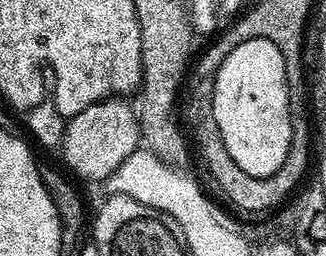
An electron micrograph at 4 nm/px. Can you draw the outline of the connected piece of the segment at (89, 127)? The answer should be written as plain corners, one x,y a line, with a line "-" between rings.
110,97
101,100
100,103
90,103
82,106
77,114
68,116
65,133
59,146
59,153
65,158
65,163
81,179
98,179
104,181
131,157
131,153
138,150
142,142
141,125
139,122
138,112
129,104
130,100
125,97

